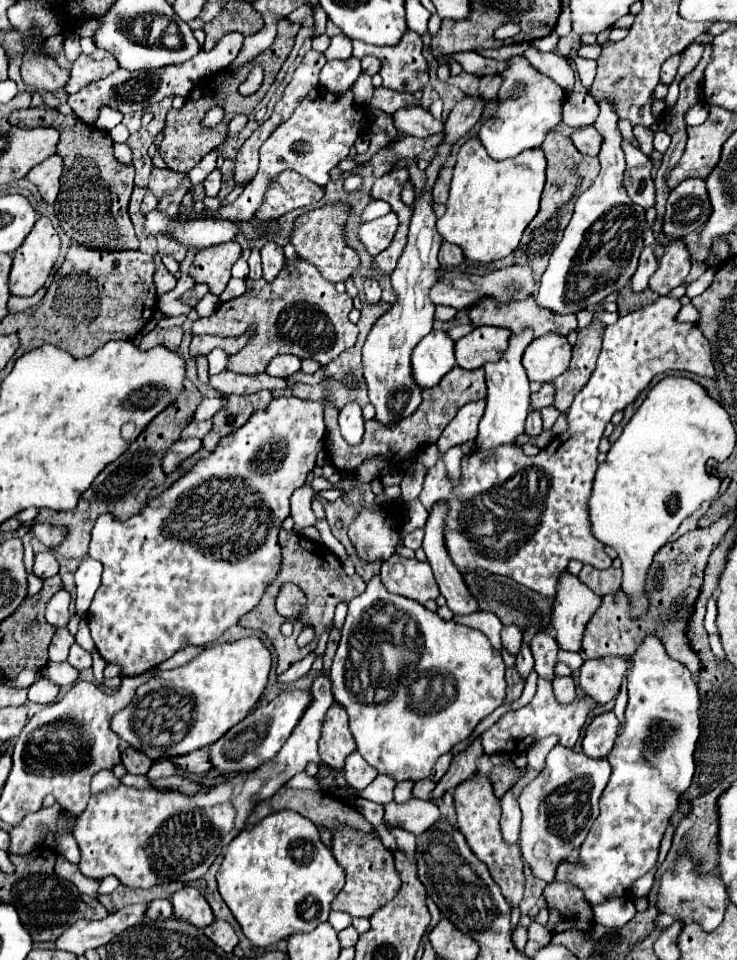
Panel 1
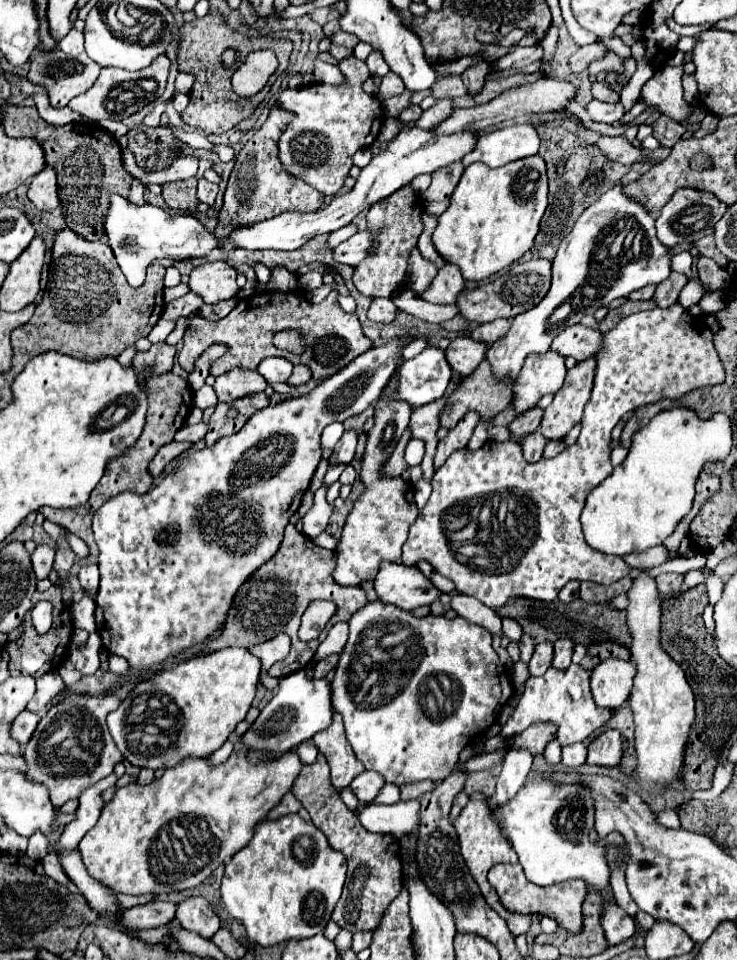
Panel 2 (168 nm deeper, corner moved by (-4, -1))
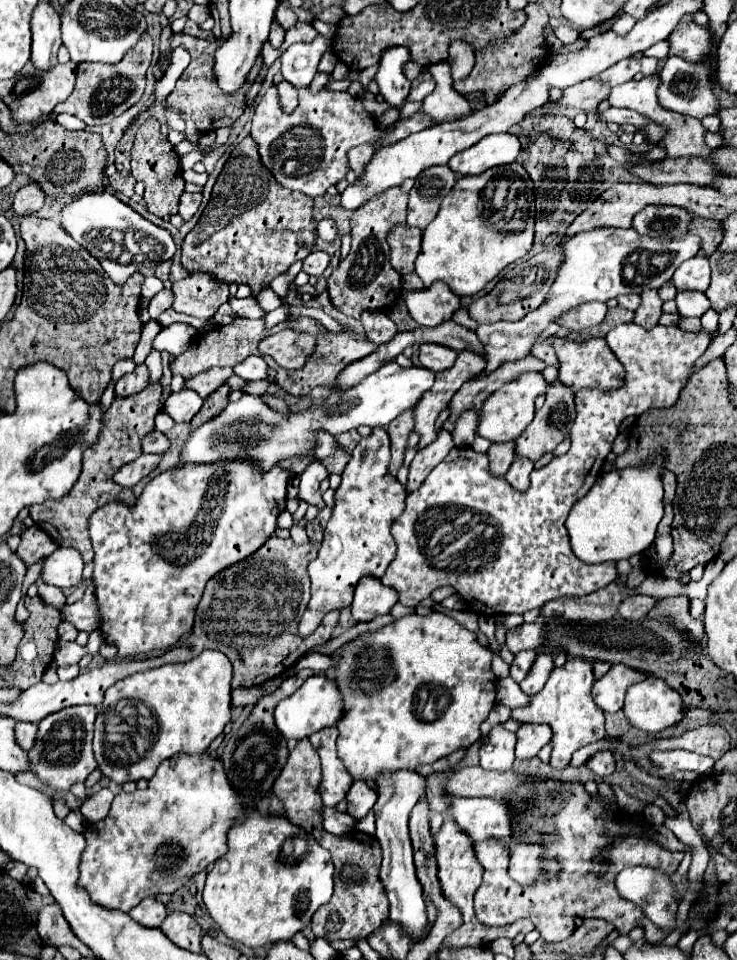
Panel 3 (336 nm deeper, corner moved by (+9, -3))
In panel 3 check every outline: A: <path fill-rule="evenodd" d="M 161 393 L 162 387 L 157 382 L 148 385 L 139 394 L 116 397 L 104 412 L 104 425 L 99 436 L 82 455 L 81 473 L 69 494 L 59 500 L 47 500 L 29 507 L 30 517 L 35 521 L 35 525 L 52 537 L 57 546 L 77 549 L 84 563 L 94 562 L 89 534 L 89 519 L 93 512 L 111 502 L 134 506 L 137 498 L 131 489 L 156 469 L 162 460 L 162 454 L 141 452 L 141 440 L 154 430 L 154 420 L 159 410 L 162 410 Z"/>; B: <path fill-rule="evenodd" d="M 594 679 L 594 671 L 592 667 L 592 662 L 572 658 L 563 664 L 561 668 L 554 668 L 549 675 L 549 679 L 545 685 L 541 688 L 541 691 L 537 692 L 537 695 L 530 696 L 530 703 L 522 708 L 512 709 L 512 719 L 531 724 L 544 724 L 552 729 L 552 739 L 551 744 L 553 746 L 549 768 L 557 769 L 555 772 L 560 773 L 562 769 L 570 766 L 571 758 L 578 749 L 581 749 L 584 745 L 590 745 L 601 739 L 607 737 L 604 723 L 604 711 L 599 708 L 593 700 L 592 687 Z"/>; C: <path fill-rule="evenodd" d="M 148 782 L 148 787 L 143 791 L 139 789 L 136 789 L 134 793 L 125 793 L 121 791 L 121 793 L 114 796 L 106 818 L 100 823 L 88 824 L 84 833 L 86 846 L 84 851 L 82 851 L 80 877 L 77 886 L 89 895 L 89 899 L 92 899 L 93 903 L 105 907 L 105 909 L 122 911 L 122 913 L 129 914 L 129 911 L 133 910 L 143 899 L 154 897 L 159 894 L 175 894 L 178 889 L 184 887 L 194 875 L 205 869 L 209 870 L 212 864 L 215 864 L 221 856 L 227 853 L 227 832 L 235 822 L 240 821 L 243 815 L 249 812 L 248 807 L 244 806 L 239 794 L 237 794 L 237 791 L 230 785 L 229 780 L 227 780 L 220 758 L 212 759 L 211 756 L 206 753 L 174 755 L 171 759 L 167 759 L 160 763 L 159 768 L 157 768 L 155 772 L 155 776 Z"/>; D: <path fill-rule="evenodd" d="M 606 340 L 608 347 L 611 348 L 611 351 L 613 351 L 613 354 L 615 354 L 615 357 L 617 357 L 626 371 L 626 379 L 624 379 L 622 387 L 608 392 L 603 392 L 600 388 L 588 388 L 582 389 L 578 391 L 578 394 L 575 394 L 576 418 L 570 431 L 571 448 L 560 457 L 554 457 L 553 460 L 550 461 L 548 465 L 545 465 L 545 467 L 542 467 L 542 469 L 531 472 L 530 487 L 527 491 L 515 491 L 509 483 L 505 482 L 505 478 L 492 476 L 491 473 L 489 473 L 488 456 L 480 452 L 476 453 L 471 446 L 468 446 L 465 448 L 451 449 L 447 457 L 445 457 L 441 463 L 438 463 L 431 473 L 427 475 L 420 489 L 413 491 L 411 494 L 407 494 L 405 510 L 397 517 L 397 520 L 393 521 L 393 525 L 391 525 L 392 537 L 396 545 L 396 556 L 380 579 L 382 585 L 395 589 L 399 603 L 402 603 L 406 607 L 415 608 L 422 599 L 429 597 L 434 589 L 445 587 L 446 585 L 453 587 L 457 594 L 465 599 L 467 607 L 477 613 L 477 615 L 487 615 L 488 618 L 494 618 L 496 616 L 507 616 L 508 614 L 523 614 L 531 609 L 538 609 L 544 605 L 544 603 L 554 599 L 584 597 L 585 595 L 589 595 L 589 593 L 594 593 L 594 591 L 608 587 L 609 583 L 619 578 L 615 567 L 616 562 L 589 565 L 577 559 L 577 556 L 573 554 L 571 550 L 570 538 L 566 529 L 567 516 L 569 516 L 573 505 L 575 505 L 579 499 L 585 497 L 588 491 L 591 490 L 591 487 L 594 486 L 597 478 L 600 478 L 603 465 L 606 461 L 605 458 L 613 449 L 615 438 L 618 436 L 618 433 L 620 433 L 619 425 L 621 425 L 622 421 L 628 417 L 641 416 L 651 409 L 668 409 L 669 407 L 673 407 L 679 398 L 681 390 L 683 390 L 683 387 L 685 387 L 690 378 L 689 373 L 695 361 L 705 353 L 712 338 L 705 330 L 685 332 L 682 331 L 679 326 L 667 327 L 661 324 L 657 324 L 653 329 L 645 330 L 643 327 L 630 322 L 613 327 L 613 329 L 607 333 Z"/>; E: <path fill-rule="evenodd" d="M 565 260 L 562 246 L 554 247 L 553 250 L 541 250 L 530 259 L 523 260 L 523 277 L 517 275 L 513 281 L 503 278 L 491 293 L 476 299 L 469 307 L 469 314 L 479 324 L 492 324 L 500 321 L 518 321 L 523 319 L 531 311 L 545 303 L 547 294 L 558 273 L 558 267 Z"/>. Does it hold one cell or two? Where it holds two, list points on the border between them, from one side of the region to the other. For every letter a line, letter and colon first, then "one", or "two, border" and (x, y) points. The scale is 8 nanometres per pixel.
A: two, border (141, 454), (125, 463), (112, 476), (112, 479), (117, 484), (130, 489)
B: one
C: one
D: one
E: one

